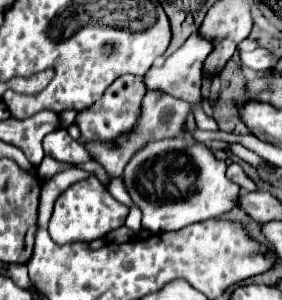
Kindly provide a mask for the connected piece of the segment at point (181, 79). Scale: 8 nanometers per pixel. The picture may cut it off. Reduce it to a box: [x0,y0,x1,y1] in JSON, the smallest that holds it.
[145,31,218,131]

